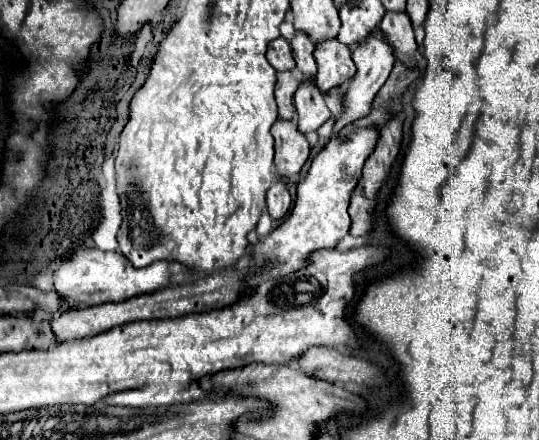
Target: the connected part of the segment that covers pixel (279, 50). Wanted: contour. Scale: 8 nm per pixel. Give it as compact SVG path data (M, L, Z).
M279 36L277 40L273 40L267 48L267 60L275 70L293 70L295 68L295 60L291 56L291 46L289 42Z

